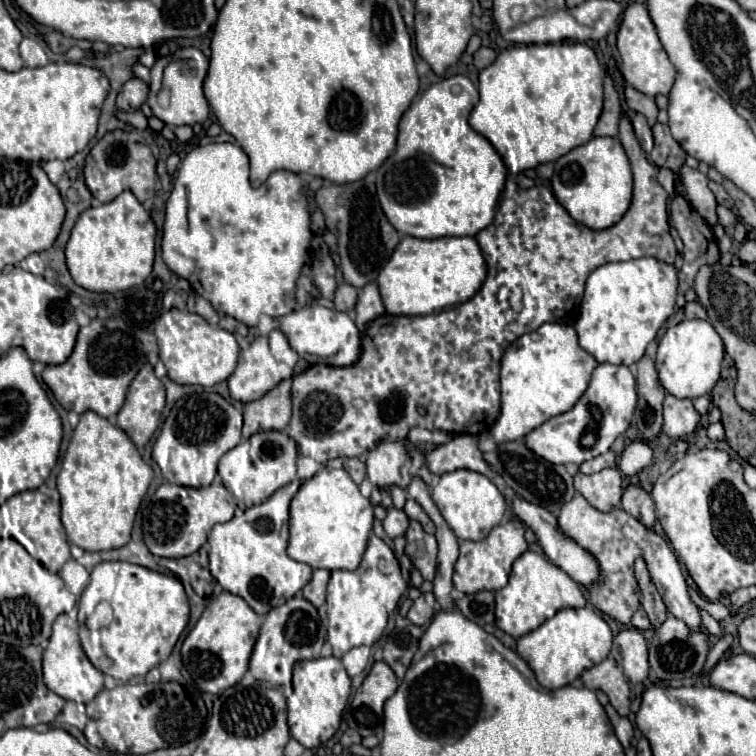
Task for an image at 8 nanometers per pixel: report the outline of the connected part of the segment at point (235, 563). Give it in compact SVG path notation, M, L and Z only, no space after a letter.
M300 480L282 486L268 500L252 506L224 524L216 524L208 536L208 569L214 580L230 594L248 602L248 606L264 616L272 608L284 604L300 592L312 578L308 564L296 562L286 554L288 544L288 504L298 492Z

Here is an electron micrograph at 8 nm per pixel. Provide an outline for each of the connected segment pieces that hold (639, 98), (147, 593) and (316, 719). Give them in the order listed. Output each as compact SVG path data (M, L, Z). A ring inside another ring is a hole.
M626 86L624 96L626 96L626 104L628 104L628 108L630 108L630 110L644 114L650 126L654 126L654 124L656 124L658 108L656 108L654 98L650 98L650 96L646 96L646 94L642 94L642 92L634 90L632 86Z
M100 562L90 576L90 584L78 601L79 638L90 662L104 674L122 682L146 676L152 668L164 662L180 634L188 624L188 598L182 582L176 576L160 574L130 562Z
M334 656L328 658L316 658L316 660L300 660L293 667L294 687L291 682L290 689L285 696L287 699L300 698L300 710L296 710L292 716L287 716L290 734L306 748L318 748L320 744L328 742L334 732L340 726L342 710L350 698L350 676L346 674L346 668L342 668L342 662Z

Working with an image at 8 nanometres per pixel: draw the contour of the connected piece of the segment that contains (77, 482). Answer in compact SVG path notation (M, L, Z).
M96 412L80 414L80 422L74 428L58 474L62 524L70 544L88 552L122 548L128 544L136 510L152 476L154 470L142 460L126 432Z

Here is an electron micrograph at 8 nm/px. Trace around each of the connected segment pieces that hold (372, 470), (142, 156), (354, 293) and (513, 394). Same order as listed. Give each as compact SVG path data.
M380 440L366 458L368 478L378 488L388 488L392 484L408 488L412 480L410 464L408 444L404 440Z
M114 130L108 132L88 154L86 158L86 186L98 202L110 202L120 192L132 190L140 202L146 202L156 190L156 160L150 154L150 148L140 142L132 142L126 132Z
M340 284L336 288L336 298L334 298L334 304L336 304L336 310L338 312L346 312L346 314L354 314L354 304L358 302L358 290L350 284Z
M542 324L538 330L514 340L502 356L502 408L492 426L492 438L496 442L520 440L548 418L568 412L588 388L596 366L594 356L580 348L576 330L566 324Z

